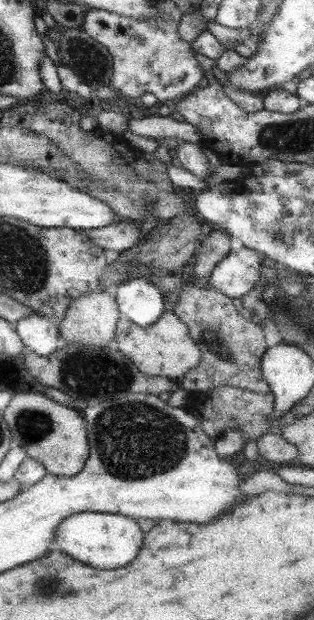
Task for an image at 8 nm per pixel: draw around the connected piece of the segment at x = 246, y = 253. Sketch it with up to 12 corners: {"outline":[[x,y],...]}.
{"outline":[[242,247],[206,279],[228,298],[261,280],[262,254]]}

